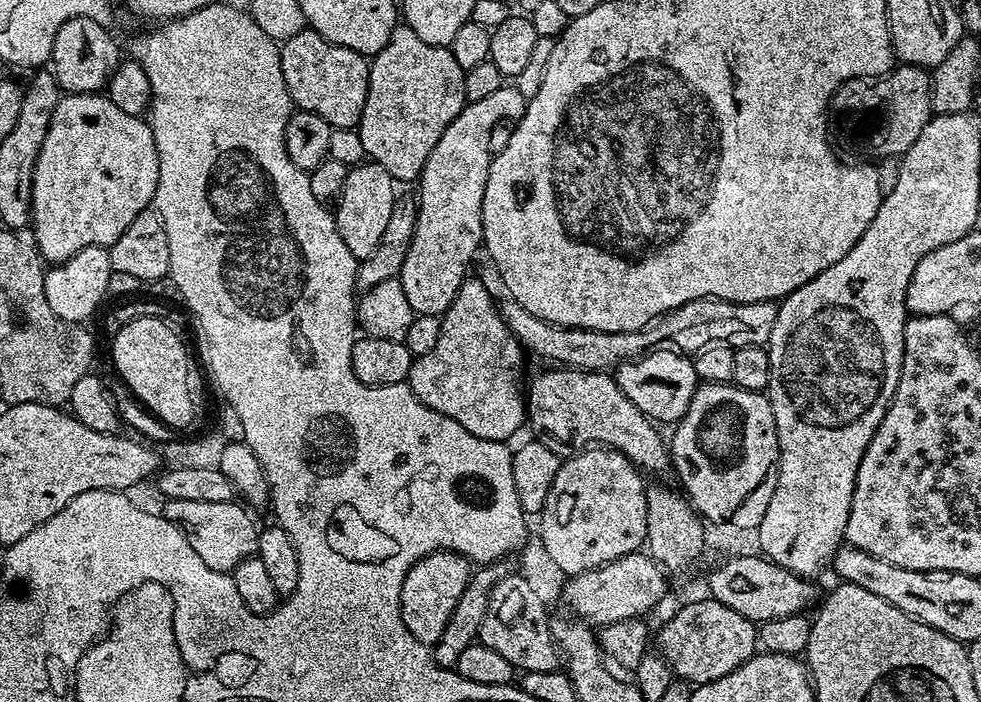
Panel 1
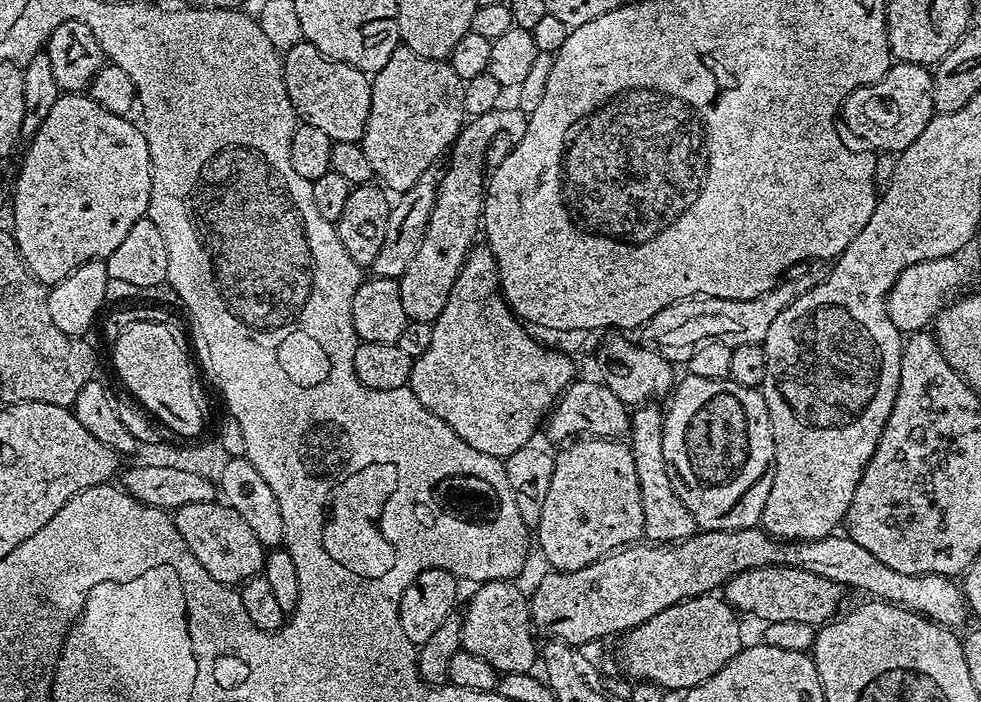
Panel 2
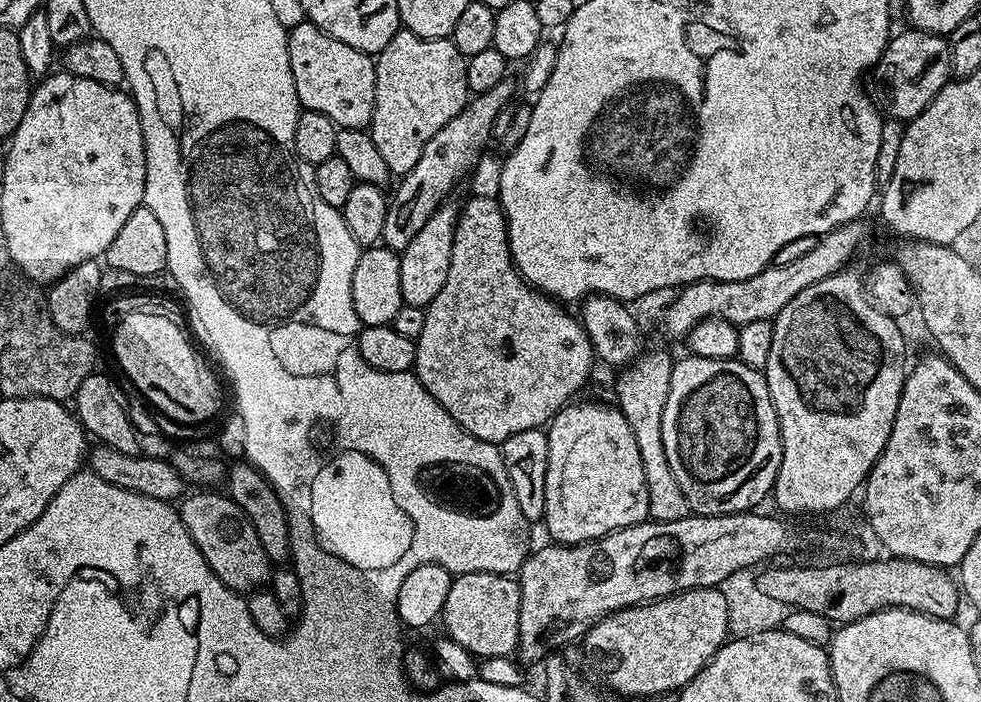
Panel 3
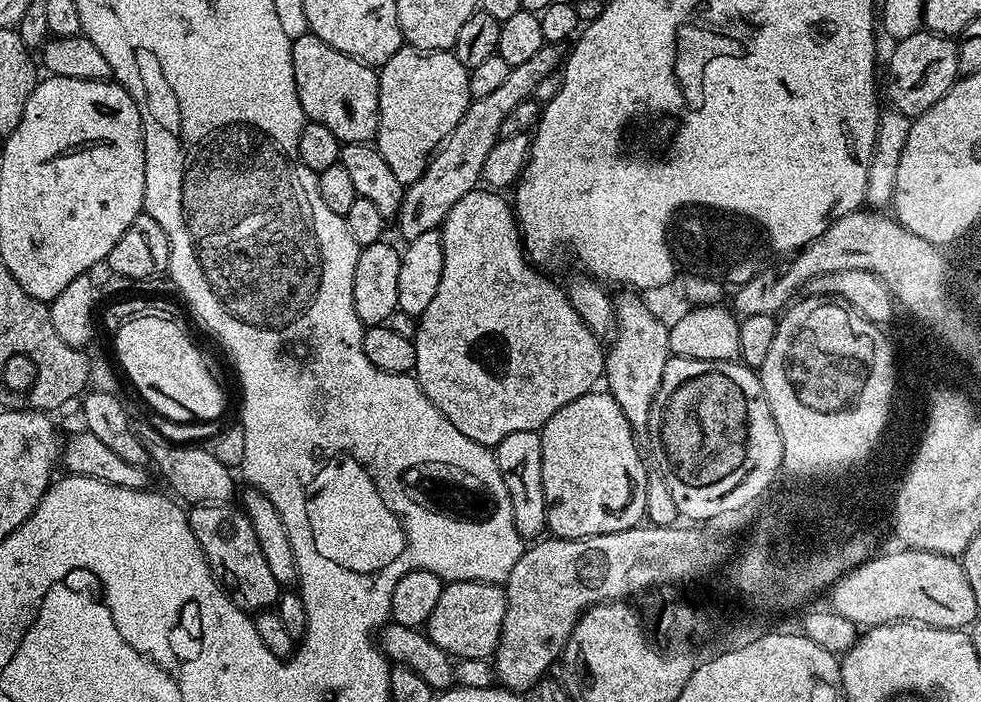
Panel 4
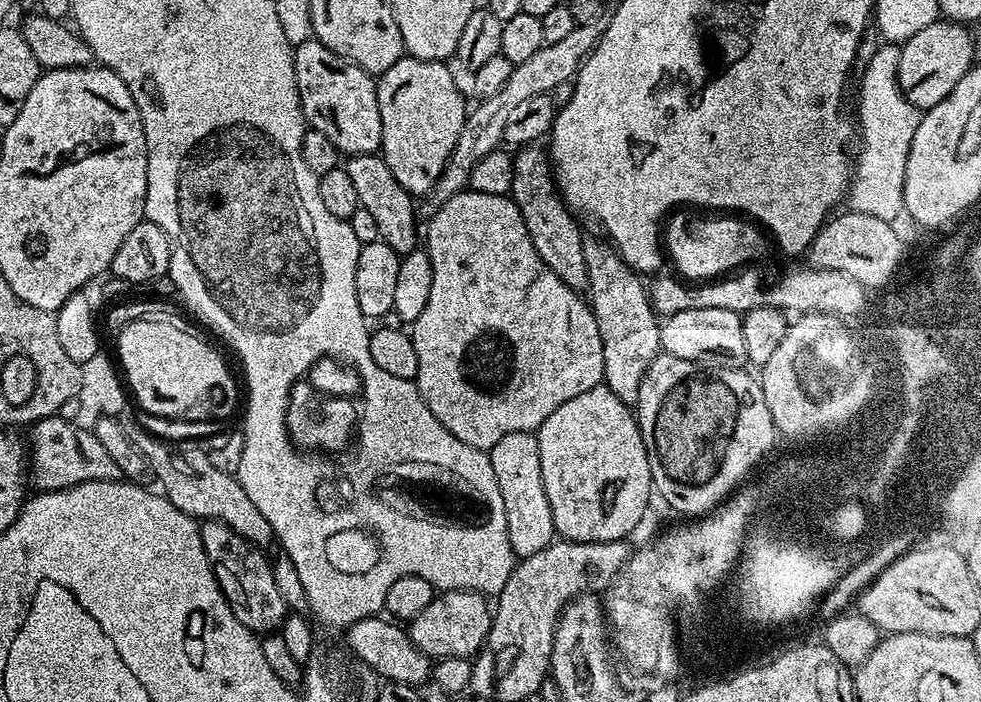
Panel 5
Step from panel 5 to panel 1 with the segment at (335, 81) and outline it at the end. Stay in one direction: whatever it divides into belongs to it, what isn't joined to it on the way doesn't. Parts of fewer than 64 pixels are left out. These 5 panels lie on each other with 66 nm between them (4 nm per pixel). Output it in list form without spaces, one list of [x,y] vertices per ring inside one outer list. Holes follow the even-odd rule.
[[[305,30],[283,41],[280,48],[282,78],[299,111],[326,118],[333,128],[356,128],[366,106],[369,61],[360,53],[332,44],[317,32]]]

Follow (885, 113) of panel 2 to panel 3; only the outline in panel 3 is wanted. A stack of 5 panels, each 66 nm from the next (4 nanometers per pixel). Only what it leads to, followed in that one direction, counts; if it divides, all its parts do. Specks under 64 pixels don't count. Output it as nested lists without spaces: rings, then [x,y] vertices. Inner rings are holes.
[[[910,28],[907,31],[887,43],[881,60],[881,65],[886,66],[889,92],[887,115],[900,122],[912,121],[923,112],[925,106],[949,83],[952,72],[949,57],[945,48],[942,48],[944,42],[941,37],[931,36],[919,29]]]

